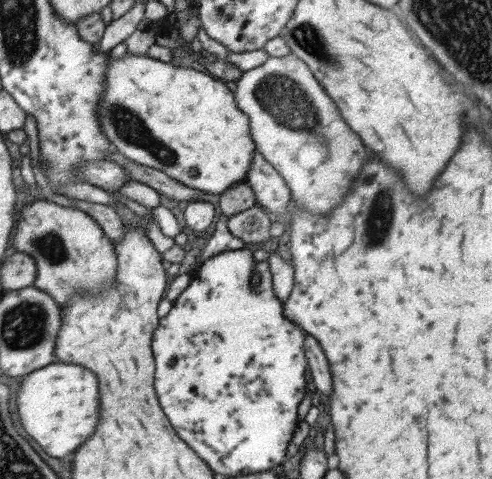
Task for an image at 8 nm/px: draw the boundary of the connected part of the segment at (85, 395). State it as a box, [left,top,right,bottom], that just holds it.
[15,362,99,458]

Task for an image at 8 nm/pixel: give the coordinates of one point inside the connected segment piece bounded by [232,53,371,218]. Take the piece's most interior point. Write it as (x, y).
(296, 127)

